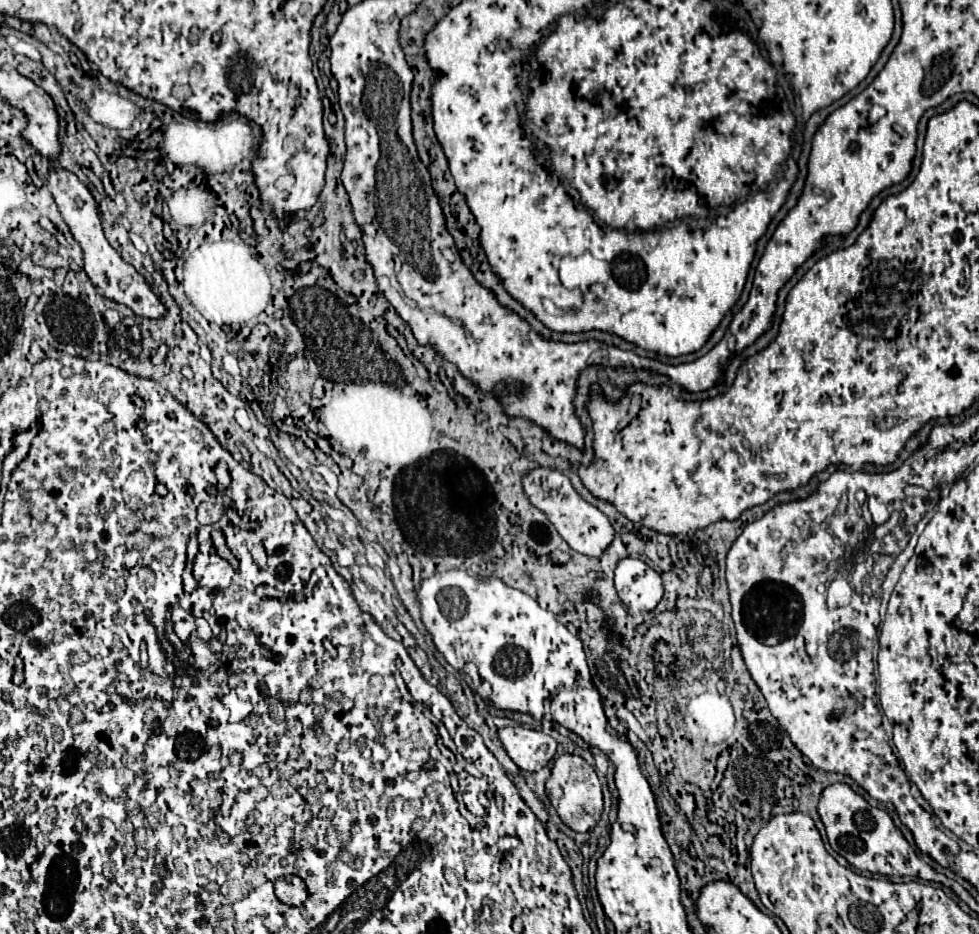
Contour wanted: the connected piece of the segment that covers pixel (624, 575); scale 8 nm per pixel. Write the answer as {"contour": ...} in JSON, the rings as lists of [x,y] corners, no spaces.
{"contour":[[[620,560],[614,578],[618,596],[630,612],[654,610],[663,596],[660,576],[640,560]]]}

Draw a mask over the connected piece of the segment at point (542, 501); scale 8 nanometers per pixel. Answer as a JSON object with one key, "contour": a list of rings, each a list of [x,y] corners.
{"contour":[[[534,468],[522,476],[522,488],[528,496],[530,504],[546,514],[546,518],[554,524],[558,534],[580,554],[586,556],[600,556],[608,544],[614,538],[614,528],[608,522],[608,518],[592,504],[580,498],[580,494],[570,484],[568,476],[564,476],[560,470],[552,468]]]}

